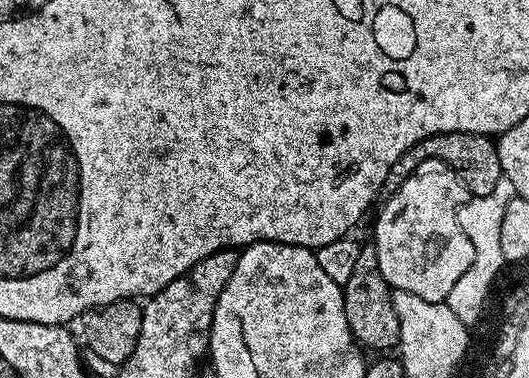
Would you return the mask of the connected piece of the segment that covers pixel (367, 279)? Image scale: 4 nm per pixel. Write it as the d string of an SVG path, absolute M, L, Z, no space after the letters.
M361 247L358 263L354 265L354 270L350 274L350 282L346 282L342 287L346 322L352 331L353 341L365 349L395 349L400 343L400 323L398 314L394 314L393 289L388 287L386 278L382 278L382 270L378 270L378 254L375 247Z

